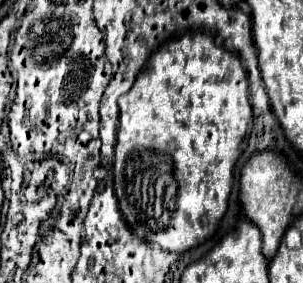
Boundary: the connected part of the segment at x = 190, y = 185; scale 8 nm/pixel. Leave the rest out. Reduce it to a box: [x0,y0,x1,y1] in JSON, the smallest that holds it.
[113,31,253,253]

